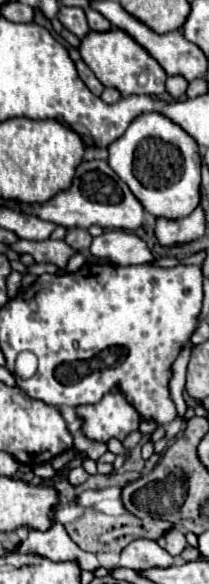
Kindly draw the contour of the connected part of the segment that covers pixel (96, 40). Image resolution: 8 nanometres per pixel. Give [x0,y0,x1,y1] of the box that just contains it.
[80,28,168,96]

